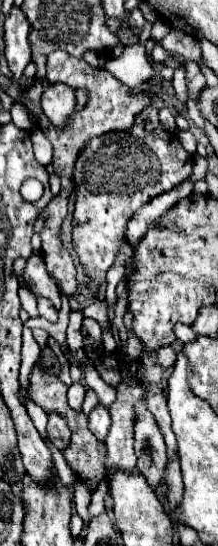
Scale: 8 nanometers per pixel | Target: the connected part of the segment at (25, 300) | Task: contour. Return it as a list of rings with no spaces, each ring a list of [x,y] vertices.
[[[19,287],[18,295],[21,301],[21,307],[30,317],[38,317],[37,299],[35,295],[26,287]]]

